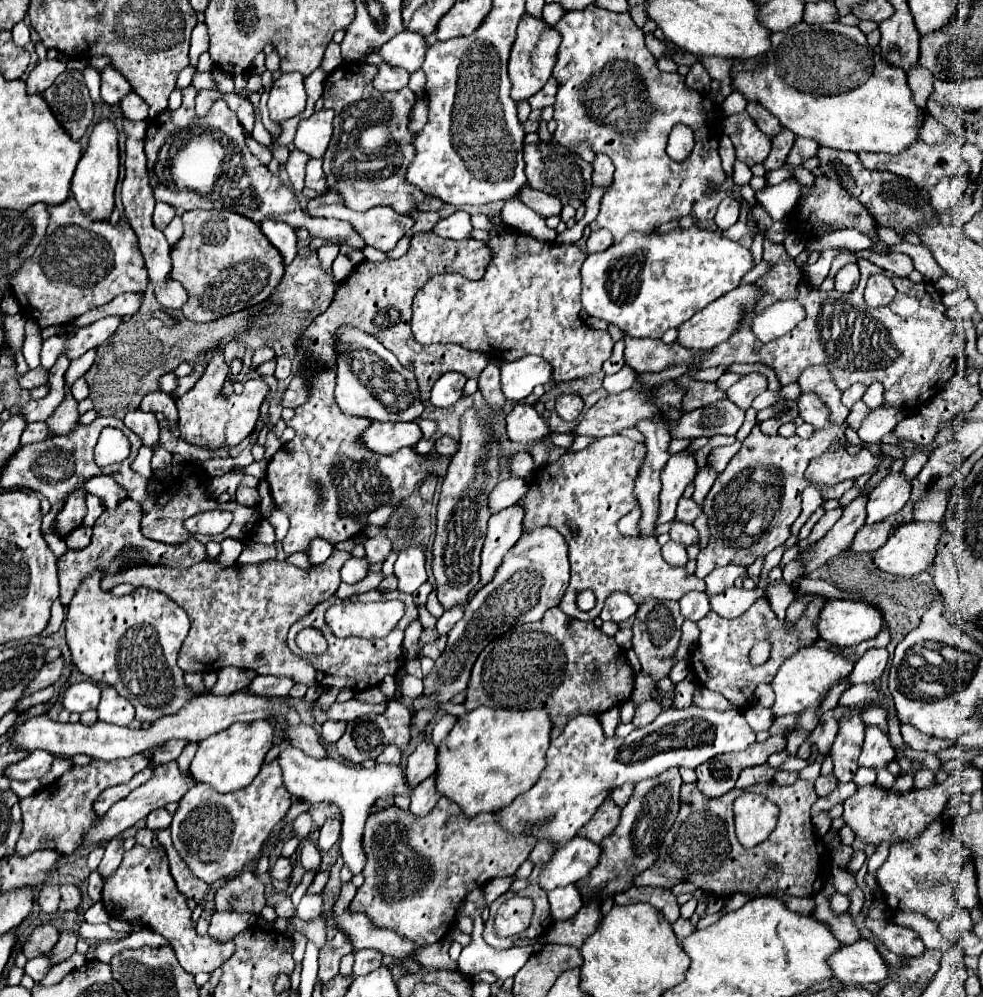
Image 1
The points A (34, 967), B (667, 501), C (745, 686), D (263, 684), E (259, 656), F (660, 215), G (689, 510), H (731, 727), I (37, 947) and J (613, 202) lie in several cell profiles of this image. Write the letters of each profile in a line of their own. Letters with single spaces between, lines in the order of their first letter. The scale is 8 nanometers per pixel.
A
B
C
D
E
F J
G
H
I

